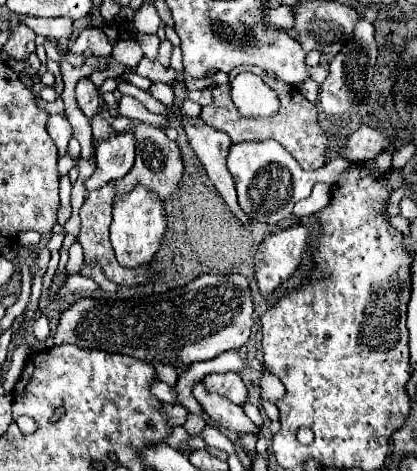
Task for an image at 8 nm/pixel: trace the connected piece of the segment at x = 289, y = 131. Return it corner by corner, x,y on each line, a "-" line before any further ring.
273,80
271,88
279,94
279,104
281,108
269,116
269,118
247,118
241,116
239,110
235,108
231,96
213,96
213,104
205,106
201,112
201,118
207,126
215,126
215,130
221,130
229,134
233,142
247,142
247,140
267,140
273,138
277,140
295,160
301,164
303,170
317,170
325,164
325,150
329,146
325,130
317,122
317,106
305,100
295,86
289,86
281,80

